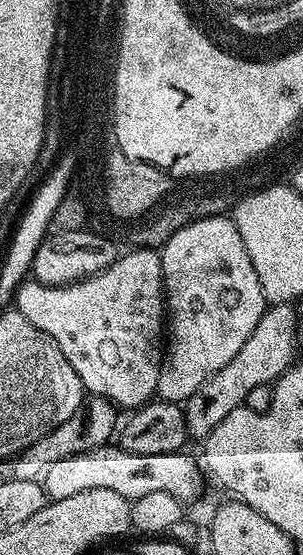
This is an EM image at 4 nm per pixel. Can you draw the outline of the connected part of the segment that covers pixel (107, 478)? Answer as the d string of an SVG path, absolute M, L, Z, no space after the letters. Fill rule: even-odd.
M118 444L98 446L95 450L80 452L64 460L56 460L42 475L40 481L47 499L59 502L76 492L88 492L92 488L108 488L108 492L120 492L120 496L131 500L148 496L148 492L168 492L182 503L189 503L202 490L201 478L204 478L197 461L194 462L186 452L177 454L129 454Z

